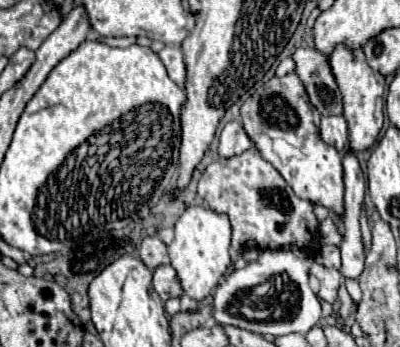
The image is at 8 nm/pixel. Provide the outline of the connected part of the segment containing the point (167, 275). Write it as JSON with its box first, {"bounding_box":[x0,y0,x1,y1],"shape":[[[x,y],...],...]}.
{"bounding_box":[151,264,181,302],"shape":[[[161,264],[155,268],[153,272],[153,282],[151,282],[153,290],[159,294],[159,298],[165,302],[169,298],[177,298],[181,296],[181,286],[175,278],[175,270],[169,264]]]}

